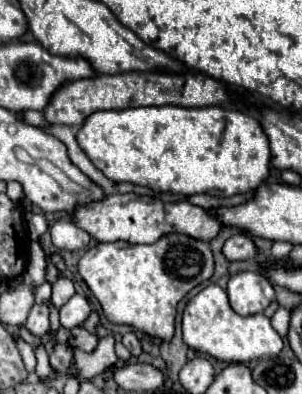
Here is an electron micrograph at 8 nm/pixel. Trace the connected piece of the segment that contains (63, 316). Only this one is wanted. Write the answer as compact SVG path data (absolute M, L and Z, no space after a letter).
M74 294L62 308L60 308L60 324L66 330L78 328L90 316L90 304L80 294Z

